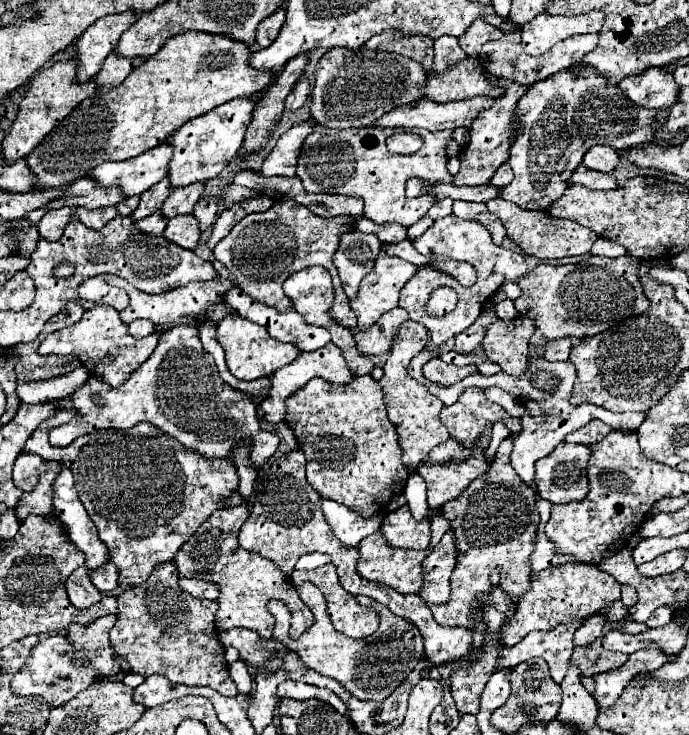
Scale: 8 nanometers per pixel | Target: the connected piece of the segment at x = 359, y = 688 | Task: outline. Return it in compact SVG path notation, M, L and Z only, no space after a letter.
M301 584L297 586L297 592L315 614L315 624L307 632L303 632L297 642L285 640L285 648L295 650L307 668L335 678L357 700L383 702L423 658L423 638L419 634L419 628L403 618L397 618L389 608L379 608L381 626L377 630L377 644L369 644L365 640L351 640L333 628L323 594L315 584Z

